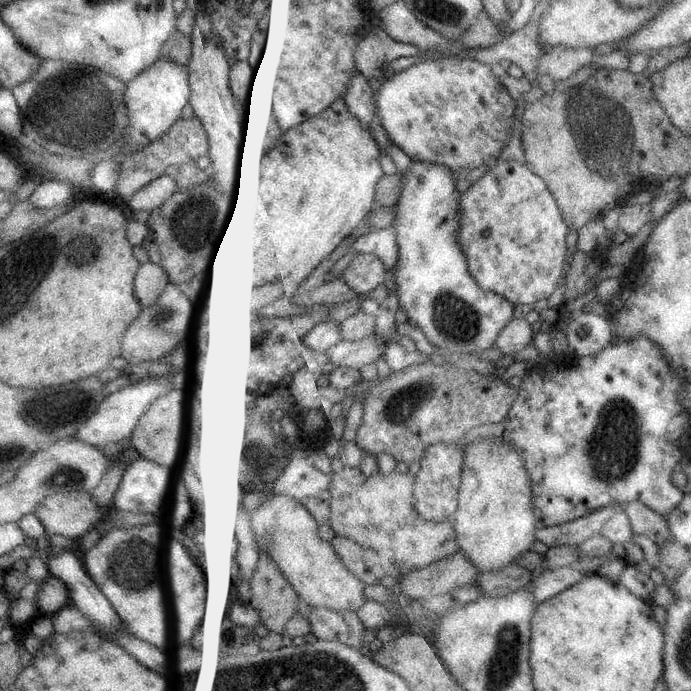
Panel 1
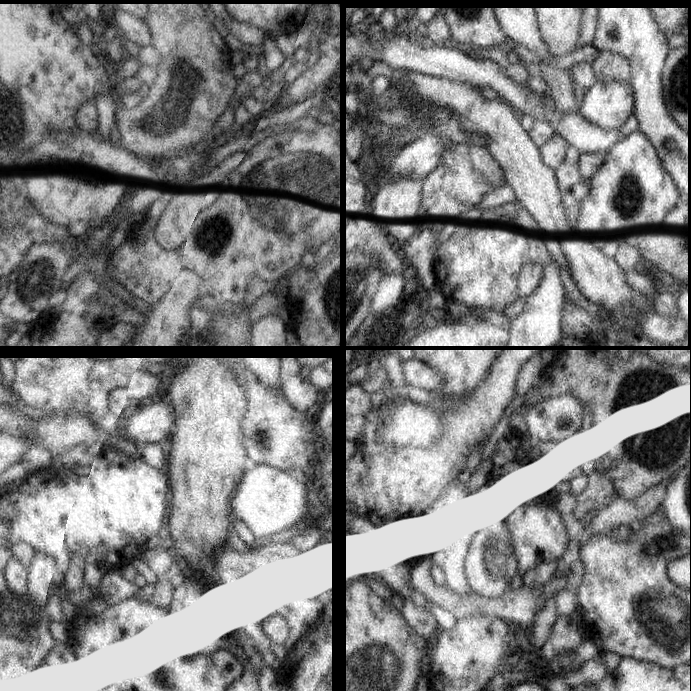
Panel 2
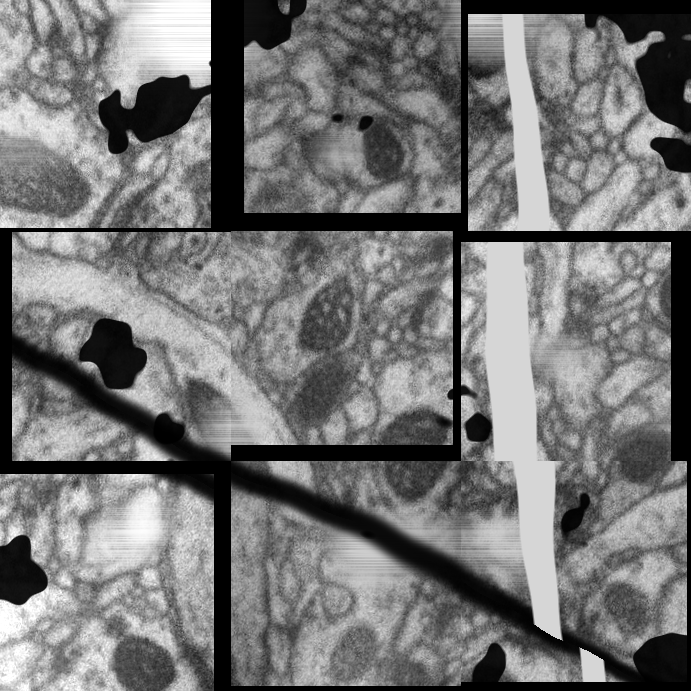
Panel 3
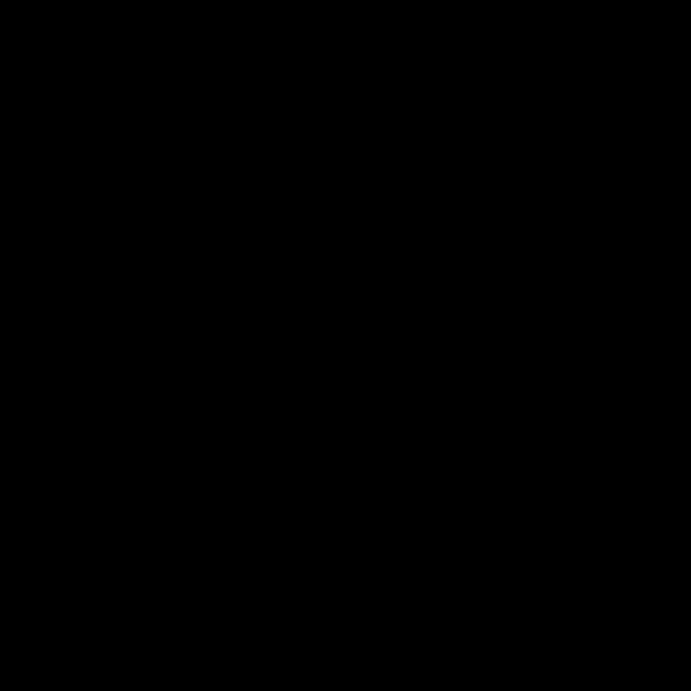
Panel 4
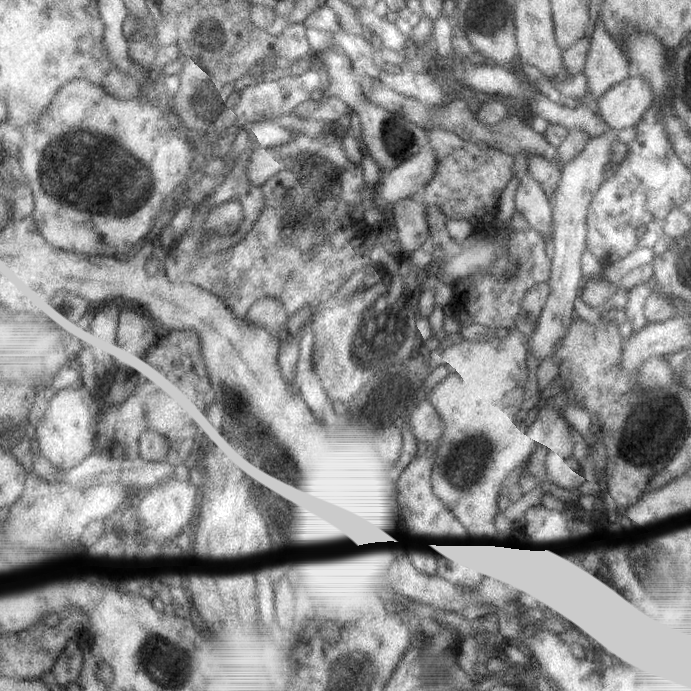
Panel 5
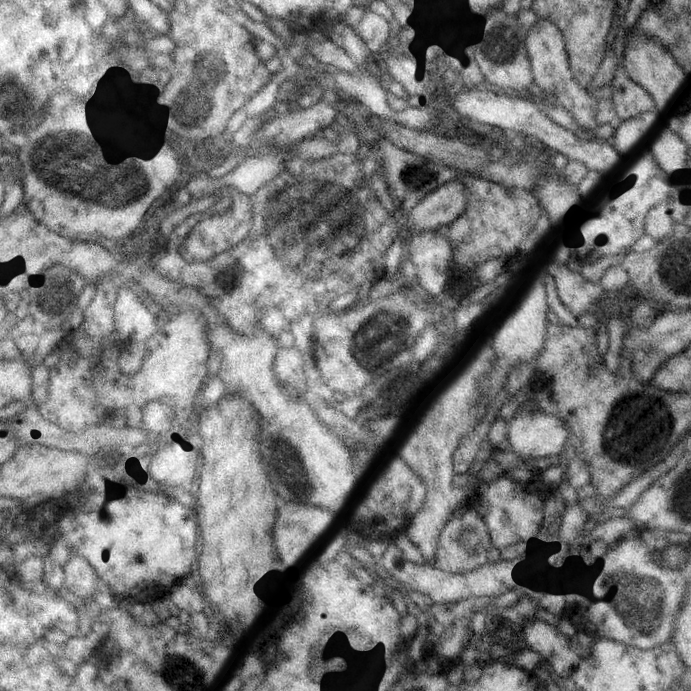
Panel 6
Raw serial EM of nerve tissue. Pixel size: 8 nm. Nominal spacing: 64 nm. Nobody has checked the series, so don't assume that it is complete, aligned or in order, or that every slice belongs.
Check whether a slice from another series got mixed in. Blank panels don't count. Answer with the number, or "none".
1

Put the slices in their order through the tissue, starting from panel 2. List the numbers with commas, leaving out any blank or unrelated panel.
2, 6, 5, 3

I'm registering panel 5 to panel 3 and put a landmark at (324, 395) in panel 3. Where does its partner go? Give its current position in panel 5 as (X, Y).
(376, 413)

